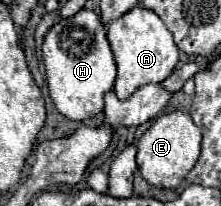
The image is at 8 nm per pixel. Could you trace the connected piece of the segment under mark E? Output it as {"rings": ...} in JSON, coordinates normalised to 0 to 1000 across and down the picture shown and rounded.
{"rings":[[[765,544],[692,583],[692,602],[620,680],[620,806],[647,864],[701,913],[801,913],[910,748],[910,631],[855,553]]]}

